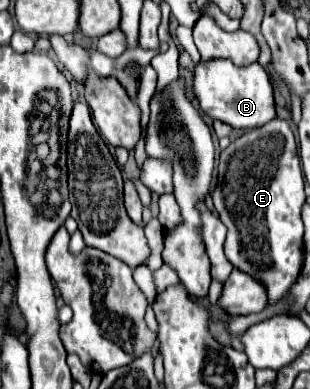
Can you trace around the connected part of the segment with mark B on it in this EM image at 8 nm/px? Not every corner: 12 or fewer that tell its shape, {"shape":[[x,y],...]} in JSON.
{"shape":[[200,62],[192,90],[214,120],[252,130],[276,118],[258,64]]}

